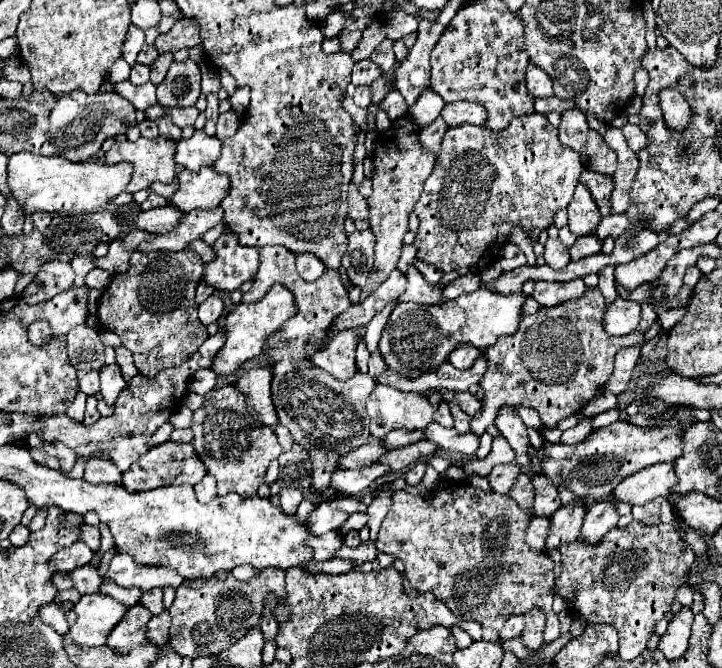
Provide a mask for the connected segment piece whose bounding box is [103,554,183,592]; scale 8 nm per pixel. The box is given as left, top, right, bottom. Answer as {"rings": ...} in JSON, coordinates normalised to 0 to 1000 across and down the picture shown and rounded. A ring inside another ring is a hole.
{"rings":[[[162,829],[148,856],[143,859],[143,868],[157,868],[159,874],[170,880],[198,880],[201,886],[209,880],[226,880],[226,877],[251,877],[253,865],[242,859],[242,853],[231,850],[215,850],[215,847],[190,847],[176,829]]]}

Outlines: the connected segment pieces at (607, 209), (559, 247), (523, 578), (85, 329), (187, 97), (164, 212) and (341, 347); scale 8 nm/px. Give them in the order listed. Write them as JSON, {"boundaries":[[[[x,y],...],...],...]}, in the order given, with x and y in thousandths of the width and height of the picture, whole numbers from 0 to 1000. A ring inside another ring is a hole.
{"boundaries":[[[[807,254],[807,260],[802,263],[802,275],[813,278],[813,284],[819,287],[832,323],[846,320],[846,308],[843,308],[843,296],[846,296],[846,284],[849,284],[849,266],[846,263],[835,263],[835,260],[827,260],[821,254]]],[[[758,359],[755,365],[755,380],[752,380],[755,392],[763,401],[780,401],[788,395],[788,374],[774,362],[774,359]]],[[[641,722],[608,731],[594,746],[550,734],[550,740],[544,740],[544,757],[528,784],[521,820],[561,841],[561,865],[580,889],[594,883],[608,892],[633,925],[663,931],[672,961],[688,961],[688,949],[699,928],[708,919],[727,919],[738,907],[747,907],[756,916],[758,949],[771,949],[773,955],[776,931],[765,912],[769,877],[766,841],[760,832],[730,820],[724,811],[724,796],[735,775],[738,769],[722,763],[708,746],[686,737],[669,737]]],[[[120,485],[96,494],[93,527],[98,545],[107,554],[140,554],[140,548],[145,545],[145,521],[137,509],[137,500]]],[[[267,90],[240,93],[229,120],[217,129],[217,153],[223,159],[270,159],[278,141],[278,108]]],[[[237,305],[226,308],[226,311],[215,311],[206,317],[195,317],[187,329],[187,338],[204,347],[217,347],[217,350],[231,350],[237,344],[242,344],[242,338],[248,335],[248,326],[253,323],[253,317]]],[[[475,494],[464,506],[458,506],[450,518],[439,521],[431,530],[431,542],[453,554],[467,569],[483,569],[494,560],[494,551],[492,551],[494,512],[497,509],[489,494]]]]}

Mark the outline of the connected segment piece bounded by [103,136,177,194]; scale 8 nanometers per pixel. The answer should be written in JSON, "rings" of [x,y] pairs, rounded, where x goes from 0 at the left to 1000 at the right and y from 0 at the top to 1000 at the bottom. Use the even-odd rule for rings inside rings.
{"rings":[[[193,207],[190,213],[162,213],[151,228],[145,228],[145,243],[179,243],[184,249],[181,272],[176,275],[179,290],[201,284],[209,272],[237,275],[245,260],[245,246],[240,240],[242,213],[234,207]]]}

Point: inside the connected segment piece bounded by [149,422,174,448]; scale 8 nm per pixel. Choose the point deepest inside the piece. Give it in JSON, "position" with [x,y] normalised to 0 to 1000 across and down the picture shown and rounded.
{"position":[226,648]}

